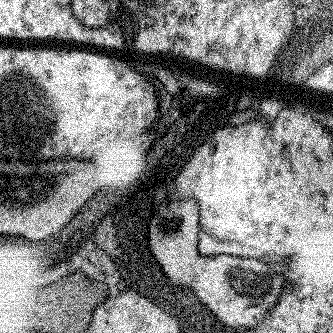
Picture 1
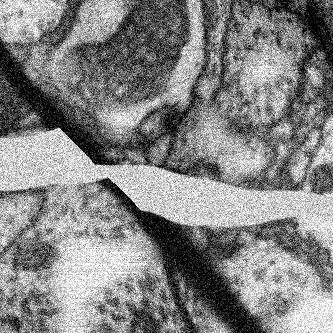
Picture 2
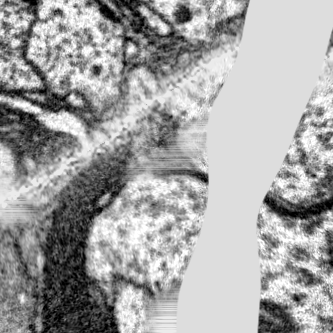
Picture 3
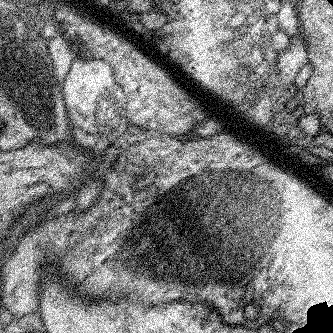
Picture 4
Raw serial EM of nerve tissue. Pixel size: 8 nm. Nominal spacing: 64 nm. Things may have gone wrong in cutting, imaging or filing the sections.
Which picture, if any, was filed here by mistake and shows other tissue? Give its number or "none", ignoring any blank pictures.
4

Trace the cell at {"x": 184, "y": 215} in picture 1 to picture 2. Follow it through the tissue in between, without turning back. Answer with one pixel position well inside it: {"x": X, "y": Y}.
{"x": 124, "y": 47}

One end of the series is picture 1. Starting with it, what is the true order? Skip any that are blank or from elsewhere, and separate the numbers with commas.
1, 3, 2

